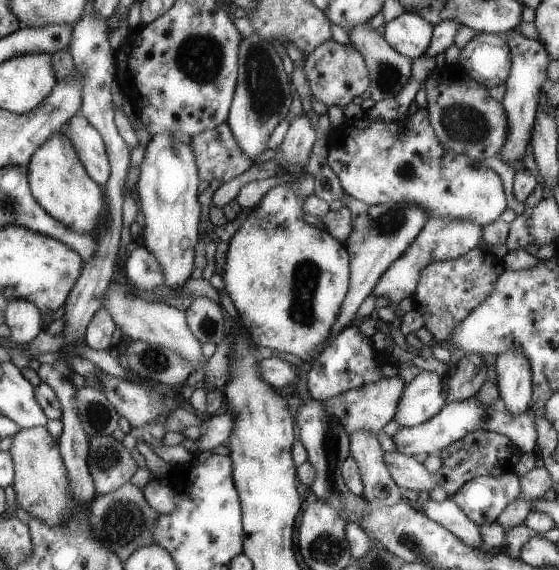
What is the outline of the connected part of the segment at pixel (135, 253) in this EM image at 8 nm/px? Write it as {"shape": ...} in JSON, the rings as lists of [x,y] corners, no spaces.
{"shape":[[[142,245],[132,250],[125,261],[124,271],[138,289],[152,290],[165,283],[161,262]]]}

